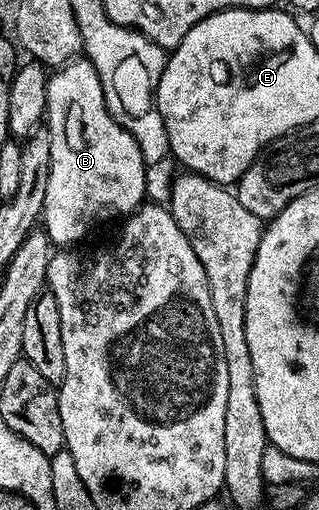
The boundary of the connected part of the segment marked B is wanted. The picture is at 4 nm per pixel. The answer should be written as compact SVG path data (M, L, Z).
M75 58L69 64L63 65L61 68L49 73L46 82L46 119L44 121L44 130L50 135L52 160L50 162L50 169L48 170L48 191L44 193L44 210L42 211L41 223L44 225L44 231L50 235L51 245L74 246L77 240L84 239L93 230L94 224L100 223L101 220L114 220L117 216L125 218L131 212L135 212L137 208L142 207L144 201L147 199L146 171L148 171L148 165L146 159L142 157L142 151L136 142L136 138L132 138L132 134L128 134L128 130L124 130L124 126L120 126L120 122L116 122L116 118L112 118L112 114L106 105L104 90L100 86L100 74L89 60Z

